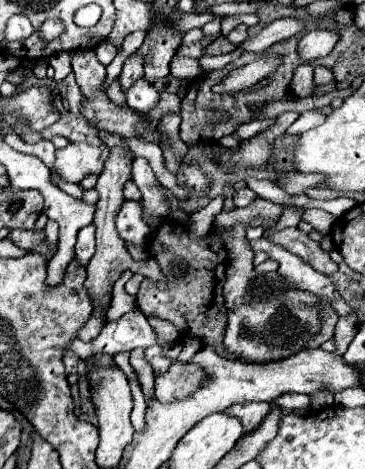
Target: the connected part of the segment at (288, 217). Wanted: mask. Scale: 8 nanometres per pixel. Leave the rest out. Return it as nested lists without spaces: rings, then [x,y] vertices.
[[[287,208],[284,210],[284,213],[281,216],[281,219],[276,225],[273,226],[273,229],[266,229],[264,231],[263,237],[269,236],[275,231],[280,231],[287,227],[295,227],[301,221],[301,208]]]

